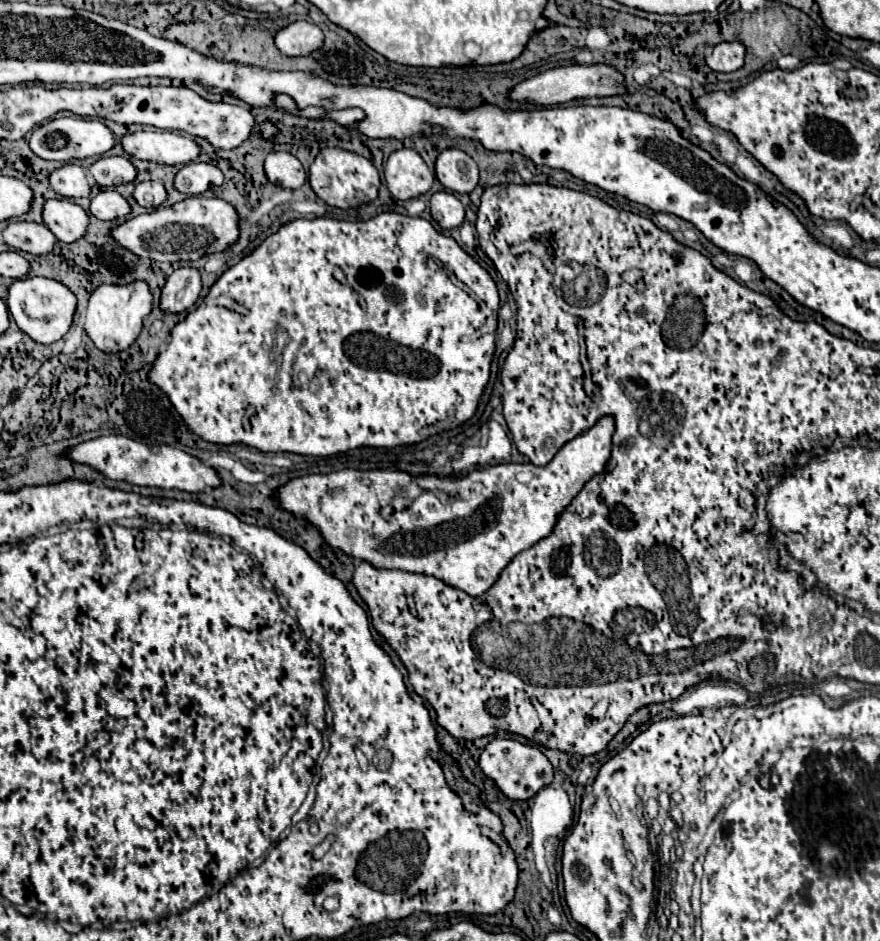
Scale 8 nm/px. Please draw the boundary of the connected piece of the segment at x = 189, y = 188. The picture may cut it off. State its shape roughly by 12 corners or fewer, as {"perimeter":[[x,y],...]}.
{"perimeter":[[188,163],[174,187],[198,195],[224,183],[222,171],[208,163]]}

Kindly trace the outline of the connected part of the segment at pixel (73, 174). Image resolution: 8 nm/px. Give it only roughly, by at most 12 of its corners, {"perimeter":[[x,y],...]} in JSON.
{"perimeter":[[80,165],[50,175],[50,185],[66,199],[88,197],[92,189]]}

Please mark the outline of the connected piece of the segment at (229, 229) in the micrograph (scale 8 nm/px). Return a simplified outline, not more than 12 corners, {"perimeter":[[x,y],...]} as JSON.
{"perimeter":[[190,197],[112,237],[152,261],[196,261],[240,237],[224,199]]}

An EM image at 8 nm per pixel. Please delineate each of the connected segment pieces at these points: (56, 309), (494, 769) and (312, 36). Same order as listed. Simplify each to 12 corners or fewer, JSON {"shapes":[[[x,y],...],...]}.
{"shapes":[[[26,277],[6,305],[36,343],[72,327],[76,295],[60,281]],[[494,739],[478,765],[518,801],[554,779],[538,747]],[[294,21],[274,37],[284,55],[294,57],[322,45],[320,27]]]}

